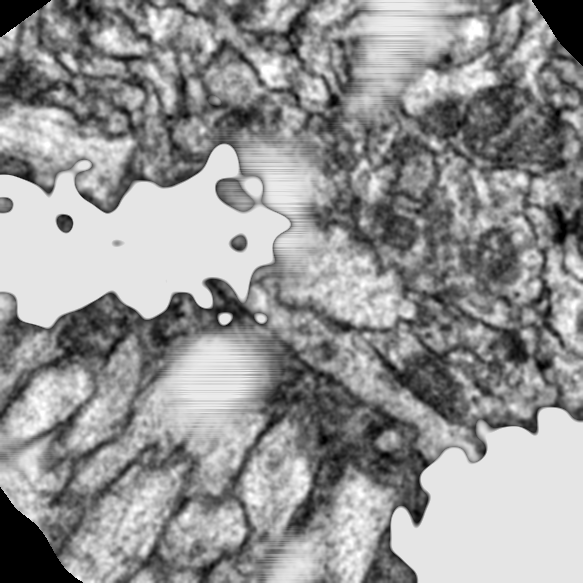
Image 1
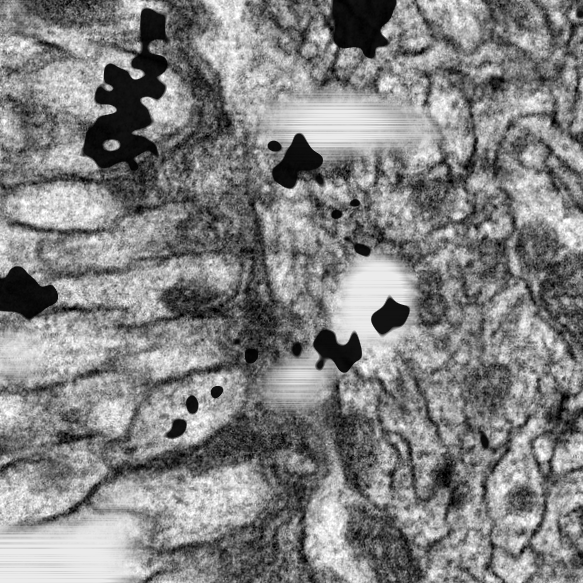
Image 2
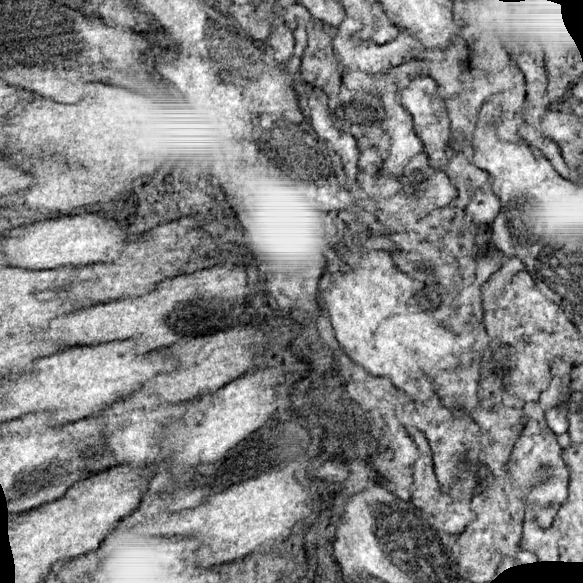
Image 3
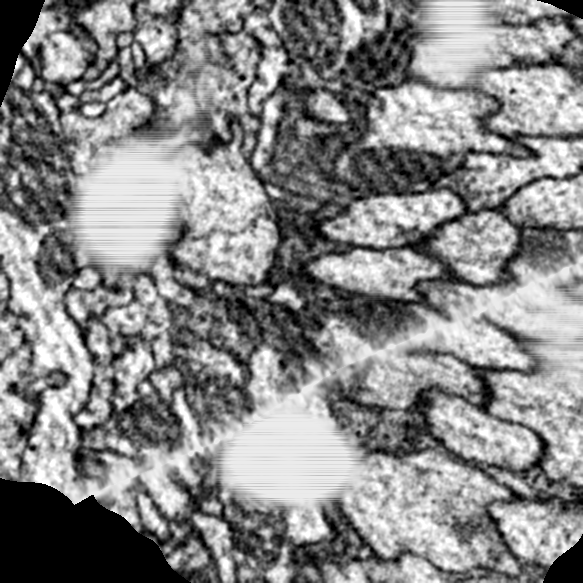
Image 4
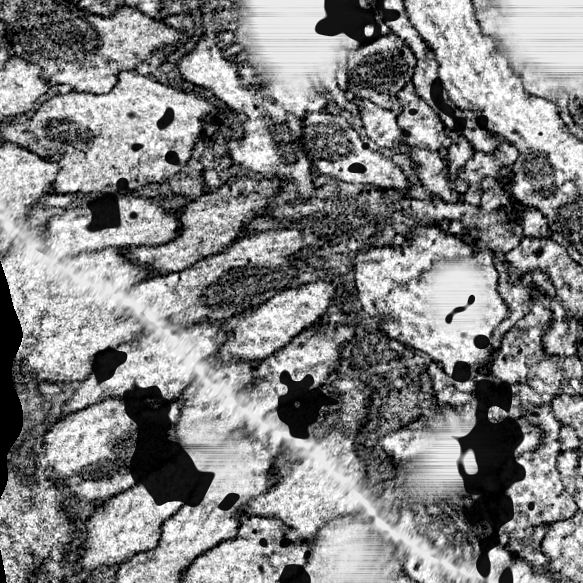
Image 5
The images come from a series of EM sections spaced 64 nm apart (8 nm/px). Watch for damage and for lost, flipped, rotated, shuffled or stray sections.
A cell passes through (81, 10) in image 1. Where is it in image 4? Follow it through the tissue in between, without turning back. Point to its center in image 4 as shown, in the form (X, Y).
(151, 521)

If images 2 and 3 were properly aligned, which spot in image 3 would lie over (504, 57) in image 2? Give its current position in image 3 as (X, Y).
(468, 37)

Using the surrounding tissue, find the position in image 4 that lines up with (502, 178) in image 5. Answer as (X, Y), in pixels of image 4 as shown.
(89, 272)

